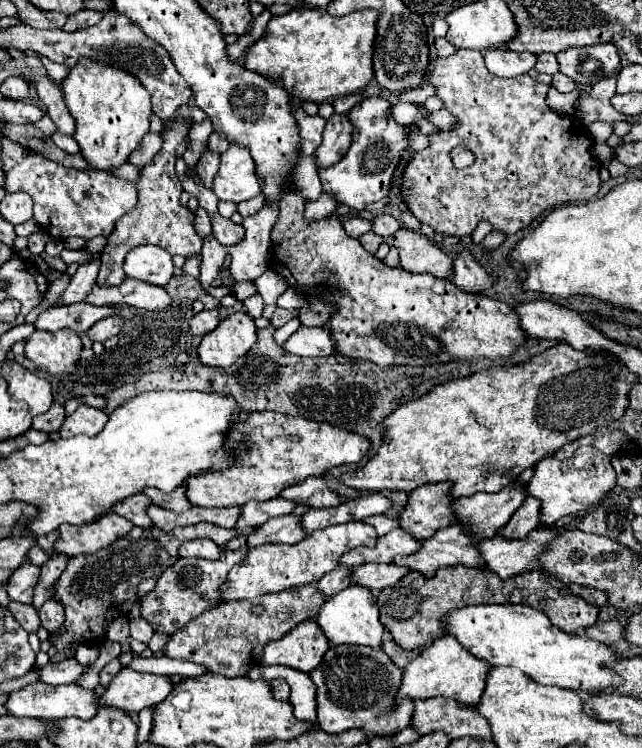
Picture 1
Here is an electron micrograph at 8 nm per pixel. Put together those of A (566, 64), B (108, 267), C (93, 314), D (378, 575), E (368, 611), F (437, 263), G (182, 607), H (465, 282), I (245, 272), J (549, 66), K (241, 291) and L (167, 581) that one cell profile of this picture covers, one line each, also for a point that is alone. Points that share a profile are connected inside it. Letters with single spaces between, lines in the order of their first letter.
A
B
C
D
E
F
G L
H
I
J
K

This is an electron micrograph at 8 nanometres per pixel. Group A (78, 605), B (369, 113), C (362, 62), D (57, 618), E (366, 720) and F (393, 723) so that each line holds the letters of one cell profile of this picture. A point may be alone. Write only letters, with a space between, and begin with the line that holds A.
A
B
C
D
E F

